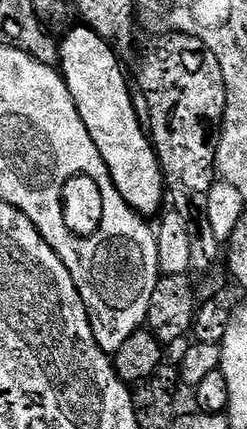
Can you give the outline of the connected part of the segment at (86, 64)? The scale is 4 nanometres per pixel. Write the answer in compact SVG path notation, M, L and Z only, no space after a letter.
M76 25L59 40L58 46L58 70L64 76L64 83L70 89L70 97L94 145L98 145L98 153L102 153L102 161L106 161L118 193L137 215L149 217L148 215L158 214L160 206L166 203L164 173L160 170L156 149L142 126L141 116L140 119L136 116L136 107L132 104L124 71L112 52L113 44L91 27Z

